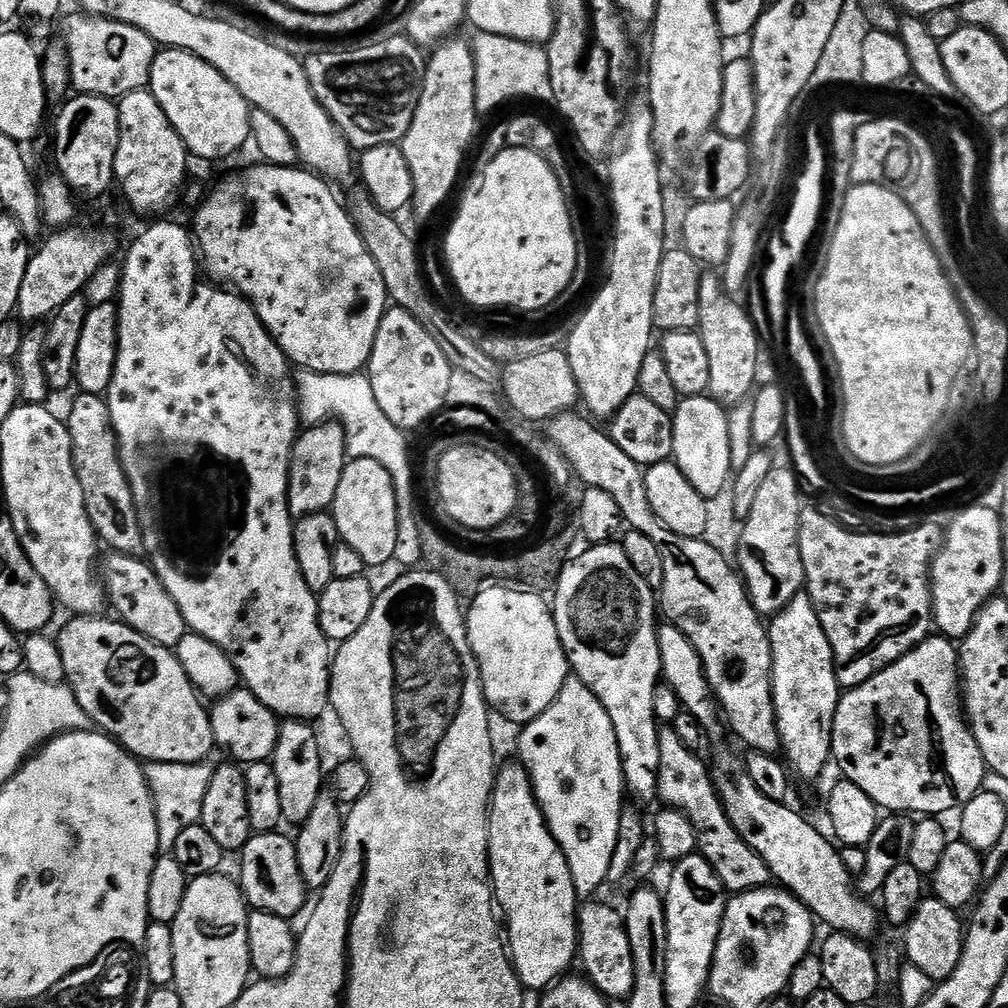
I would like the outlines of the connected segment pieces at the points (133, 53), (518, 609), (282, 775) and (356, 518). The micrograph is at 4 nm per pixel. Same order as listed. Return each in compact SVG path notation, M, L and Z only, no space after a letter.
M79 14L68 24L68 66L72 88L77 93L86 96L107 96L109 98L119 98L138 92L149 87L148 79L152 63L156 57L158 46L142 30L138 30L129 24L123 24L117 20L107 20L101 16L90 16Z
M489 586L483 592L471 597L466 608L468 644L480 668L480 685L484 698L493 713L501 712L512 724L529 724L538 714L542 714L558 698L564 683L570 678L568 659L558 638L558 626L552 617L552 609L547 599L543 600L536 590L521 590L516 586Z
M289 720L281 723L280 737L270 761L274 774L278 778L278 795L282 798L282 814L287 823L299 826L310 818L314 802L322 795L326 784L326 768L320 761L320 744L316 741L316 732L311 723L303 720Z
M370 458L349 459L342 470L342 482L338 482L338 494L334 494L330 514L334 518L341 541L350 546L350 550L362 554L362 562L369 569L393 563L400 519L394 482L386 466L370 462Z

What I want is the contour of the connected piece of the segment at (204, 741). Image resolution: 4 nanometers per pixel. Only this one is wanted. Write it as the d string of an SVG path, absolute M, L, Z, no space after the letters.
M76 616L65 626L60 632L60 637L55 637L54 643L60 661L62 662L62 670L64 678L69 688L72 689L74 698L78 702L78 706L82 706L82 710L87 714L89 721L99 731L109 735L113 740L118 741L128 753L136 757L141 762L148 764L202 764L209 759L208 755L214 752L214 741L212 738L212 718L209 709L206 707L202 696L197 692L190 678L187 677L182 663L176 656L175 651L170 648L164 648L160 644L155 644L150 638L146 638L142 634L138 634L131 626L121 622L119 619L104 620L105 618L97 618L94 616Z

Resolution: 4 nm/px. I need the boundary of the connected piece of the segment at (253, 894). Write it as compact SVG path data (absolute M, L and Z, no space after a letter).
M279 831L253 834L248 845L239 853L240 876L238 883L245 901L257 912L269 912L291 921L304 908L304 899L310 896L298 870L298 854L293 837L280 836Z

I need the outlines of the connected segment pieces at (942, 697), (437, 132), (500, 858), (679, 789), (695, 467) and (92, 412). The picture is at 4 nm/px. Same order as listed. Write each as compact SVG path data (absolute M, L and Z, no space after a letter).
M929 635L927 640L916 648L912 648L905 656L898 658L888 668L883 668L878 675L871 676L865 684L859 684L856 688L847 689L841 695L834 720L832 722L832 755L834 764L840 767L840 776L849 780L858 790L862 790L872 801L877 809L888 814L913 814L920 812L924 818L940 818L943 812L955 813L961 806L970 802L985 787L984 776L986 777L986 765L980 747L972 737L972 729L968 726L965 713L962 711L962 673L958 667L958 648L953 641L939 635Z
M449 38L435 45L433 56L429 55L424 70L424 85L418 98L418 110L414 110L414 122L406 130L399 148L405 155L406 163L413 178L413 196L410 212L420 220L428 220L448 200L448 195L456 188L460 180L460 167L464 164L464 155L472 144L472 135L476 132L476 67L472 45L467 39Z
M519 762L503 765L492 787L488 871L495 903L508 919L506 947L517 978L528 990L551 988L578 956L578 897L570 866L548 829L528 771Z
M664 726L660 730L660 753L658 754L659 803L669 809L676 809L692 823L696 834L696 847L699 855L710 862L714 874L724 884L729 893L739 894L752 888L766 888L773 883L772 871L758 858L752 845L747 844L734 830L724 809L724 803L712 784L709 765L704 764L684 745L684 740L675 732L675 727Z
M711 395L685 396L672 417L672 460L686 474L686 482L704 497L712 497L721 490L725 477L733 474L730 462L730 430L728 412Z
M80 392L66 415L68 433L72 443L72 461L82 486L86 514L94 526L97 537L112 547L113 553L137 558L145 555L140 538L138 514L126 474L119 462L116 436L110 425L108 402L104 396Z

